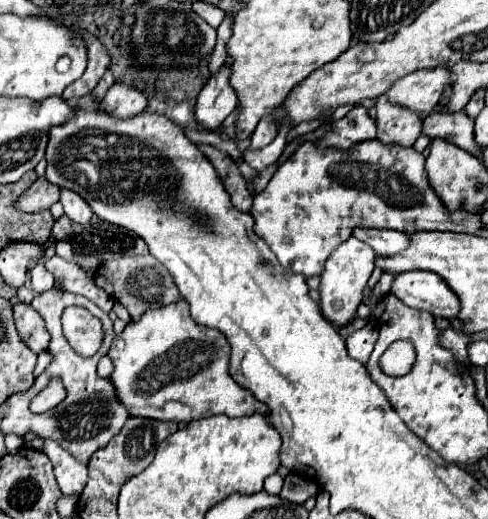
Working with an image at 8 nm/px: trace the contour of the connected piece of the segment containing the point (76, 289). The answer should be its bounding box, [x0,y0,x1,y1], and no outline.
[45,254,113,312]

